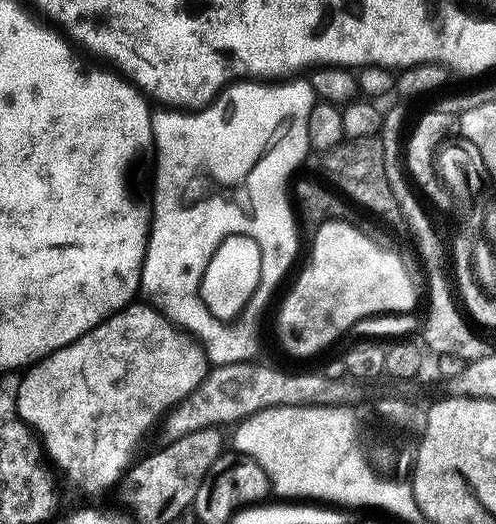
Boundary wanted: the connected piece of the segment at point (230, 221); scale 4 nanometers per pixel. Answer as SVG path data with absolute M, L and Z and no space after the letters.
M242 79L226 85L204 109L153 113L152 148L157 149L157 170L153 173L149 242L140 292L166 319L198 338L214 366L246 360L250 356L247 338L254 326L241 321L245 337L237 337L237 349L233 349L229 329L221 337L209 337L209 316L194 296L197 277L209 261L209 249L220 245L219 237L225 241L225 233L253 233L265 249L265 277L249 313L253 309L266 312L273 288L297 257L298 218L291 204L289 176L304 163L305 156L310 156L307 119L311 119L314 104L313 84L307 79L276 83Z

